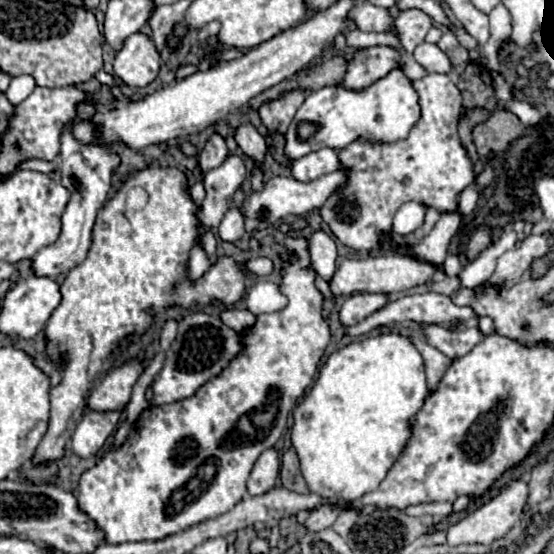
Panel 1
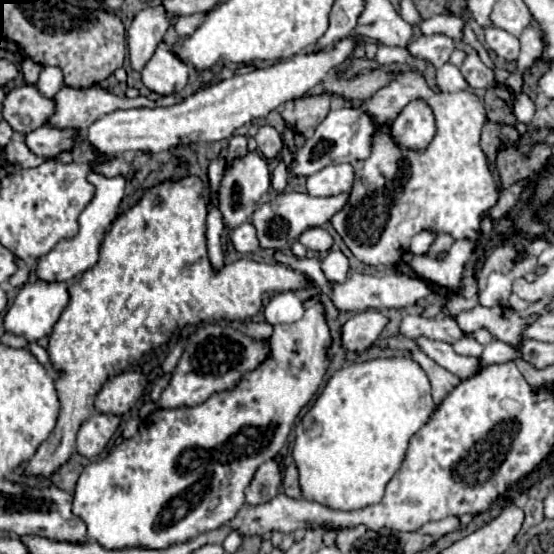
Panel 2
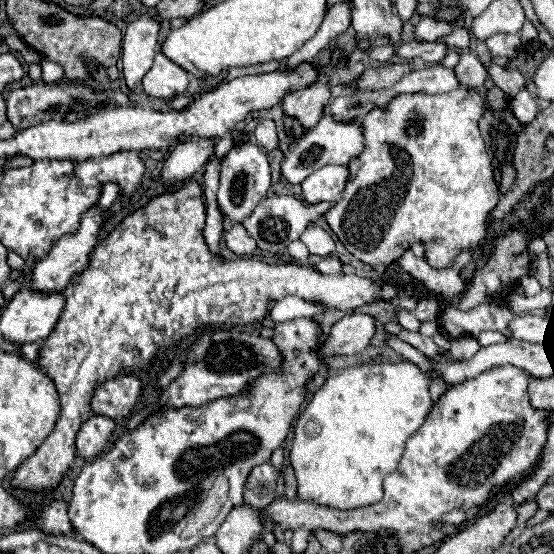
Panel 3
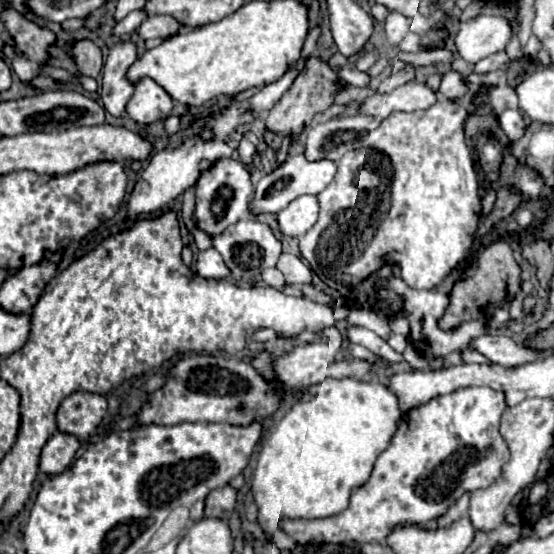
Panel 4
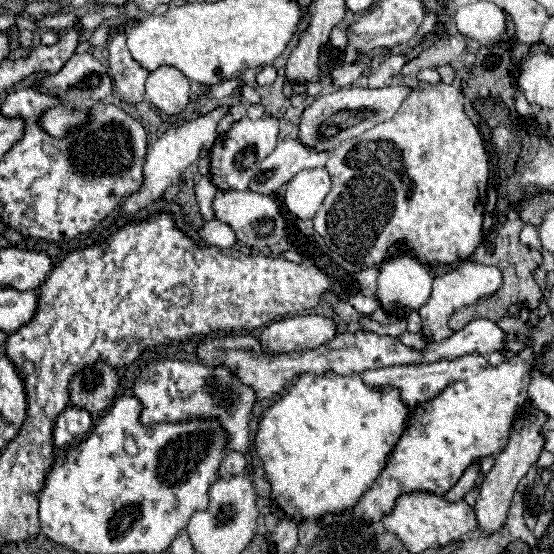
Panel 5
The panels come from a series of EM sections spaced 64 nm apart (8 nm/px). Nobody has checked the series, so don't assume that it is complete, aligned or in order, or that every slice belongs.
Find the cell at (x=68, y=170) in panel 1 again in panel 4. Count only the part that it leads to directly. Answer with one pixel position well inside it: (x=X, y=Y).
(x=20, y=293)

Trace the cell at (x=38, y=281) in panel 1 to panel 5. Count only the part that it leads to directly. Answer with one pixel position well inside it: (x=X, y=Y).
(x=8, y=311)

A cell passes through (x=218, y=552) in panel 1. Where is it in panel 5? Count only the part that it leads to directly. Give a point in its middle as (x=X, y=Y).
(x=181, y=548)

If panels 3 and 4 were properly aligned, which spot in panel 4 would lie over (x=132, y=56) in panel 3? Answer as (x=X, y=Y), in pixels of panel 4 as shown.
(x=118, y=72)

